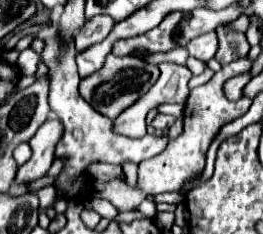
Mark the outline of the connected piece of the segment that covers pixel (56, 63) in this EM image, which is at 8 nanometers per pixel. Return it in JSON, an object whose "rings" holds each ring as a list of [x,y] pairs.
{"rings":[[[56,35],[46,37],[44,39],[46,47],[42,53],[44,63],[48,65],[48,69],[52,71],[52,85],[50,85],[50,107],[52,111],[56,111],[58,119],[64,125],[64,137],[60,139],[60,145],[56,147],[56,157],[64,161],[64,167],[60,171],[60,175],[54,181],[56,187],[56,199],[68,197],[72,187],[76,187],[78,183],[84,183],[86,179],[86,169],[90,163],[114,163],[114,165],[124,165],[126,161],[132,163],[140,163],[144,159],[150,159],[154,155],[158,155],[172,137],[182,133],[182,119],[176,119],[176,123],[170,128],[168,137],[154,137],[154,135],[144,135],[140,139],[132,139],[126,135],[120,135],[114,131],[114,123],[96,113],[78,93],[78,85],[80,85],[80,77],[78,77],[78,69],[76,69],[76,49],[74,45],[68,45],[68,49],[60,49],[60,41],[56,41]]]}

